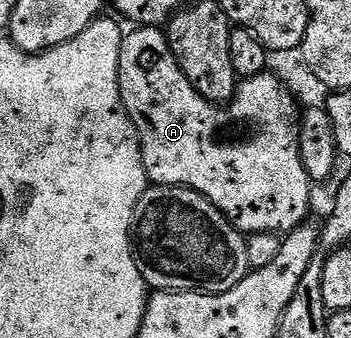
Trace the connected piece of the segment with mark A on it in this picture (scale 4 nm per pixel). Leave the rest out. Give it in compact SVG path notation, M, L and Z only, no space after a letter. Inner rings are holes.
M142 26L133 28L133 31L126 33L121 39L121 51L119 52L119 88L121 89L121 102L125 110L129 113L129 119L135 124L137 135L141 141L141 155L145 171L149 177L150 183L154 186L185 186L188 190L199 192L209 200L212 206L219 208L223 216L229 221L236 230L248 236L251 234L279 234L286 235L289 231L301 225L310 217L309 214L309 189L311 183L307 172L303 168L301 159L301 139L299 137L299 103L293 97L291 92L285 87L276 76L270 72L260 74L254 78L244 79L238 85L233 99L224 104L214 104L208 102L183 76L179 64L169 47L169 39L164 29L156 26Z

